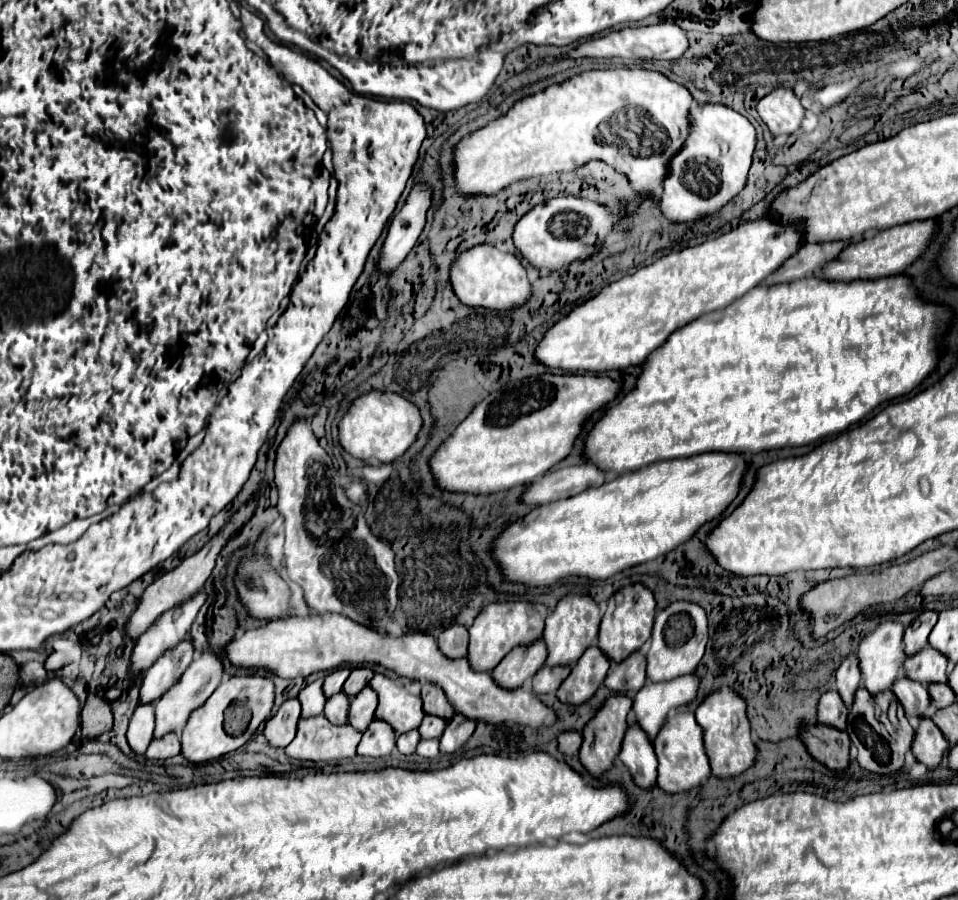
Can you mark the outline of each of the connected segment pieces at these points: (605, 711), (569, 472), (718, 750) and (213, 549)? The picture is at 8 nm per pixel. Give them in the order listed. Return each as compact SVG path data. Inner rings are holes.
M615 695L605 701L605 705L597 711L597 715L583 729L583 745L579 749L579 761L591 773L591 777L599 779L605 771L611 769L615 757L621 751L621 741L627 731L627 715L629 715L631 707L633 707L633 701L629 697Z
M573 465L553 473L545 473L541 479L535 479L523 491L521 501L525 505L545 505L551 501L567 499L577 493L583 493L589 487L603 485L605 473L595 469L595 465Z
M719 689L711 693L695 711L695 717L705 731L705 751L711 759L711 769L715 777L737 777L753 767L757 757L757 745L751 739L749 719L745 715L745 701L733 689Z
M257 499L249 501L247 505L243 505L243 507L233 515L233 519L221 529L221 533L219 533L217 537L213 537L199 553L187 557L179 567L167 571L165 575L161 575L159 579L155 579L155 581L145 589L145 593L141 595L141 599L139 599L139 603L137 603L137 607L135 607L135 611L129 615L129 619L127 619L127 623L125 623L125 635L127 635L131 641L137 641L165 611L171 611L171 609L183 605L187 599L191 599L193 595L197 595L197 593L203 589L205 581L209 579L209 575L211 575L211 571L213 571L213 567L215 567L215 559L217 559L219 551L223 549L223 545L227 543L227 539L229 539L231 535L235 535L235 533L243 527L243 523L251 517L251 513L253 513L255 507L257 507Z

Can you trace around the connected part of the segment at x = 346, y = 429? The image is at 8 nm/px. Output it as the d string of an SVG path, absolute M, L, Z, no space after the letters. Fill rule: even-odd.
M369 391L351 401L349 411L339 421L339 443L355 459L391 463L401 457L417 439L421 429L419 409L393 391Z

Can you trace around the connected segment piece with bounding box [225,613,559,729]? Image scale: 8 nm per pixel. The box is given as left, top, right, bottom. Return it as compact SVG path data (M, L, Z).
M313 613L309 617L293 615L287 619L269 621L257 629L249 629L225 645L225 659L235 667L265 669L283 679L309 677L311 673L337 669L347 663L377 663L401 677L441 687L457 713L473 721L485 721L493 725L517 723L533 729L551 727L559 721L559 715L543 701L539 701L539 697L535 697L529 687L517 689L515 693L499 689L499 685L491 681L491 675L473 671L467 657L459 661L449 661L449 657L443 657L443 653L439 653L437 639L427 633L393 637L389 633L375 633L375 629L365 629L347 617L331 613Z

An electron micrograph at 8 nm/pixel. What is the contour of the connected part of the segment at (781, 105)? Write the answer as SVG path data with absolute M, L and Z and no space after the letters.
M777 87L767 93L757 103L757 111L773 135L797 131L805 113L801 101L789 87Z

